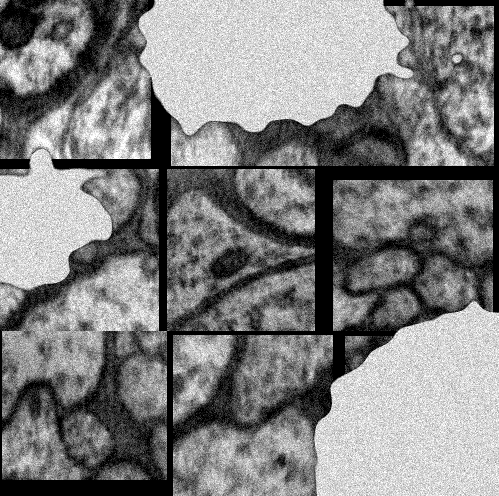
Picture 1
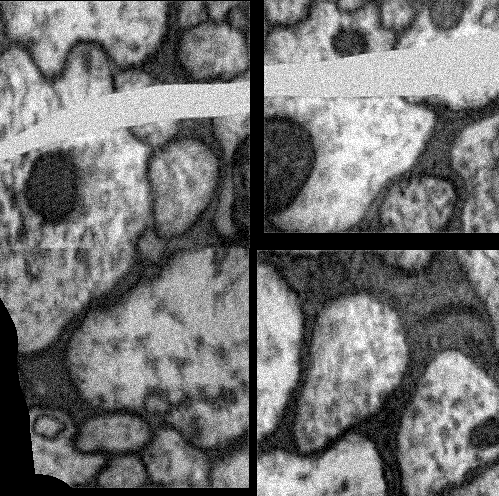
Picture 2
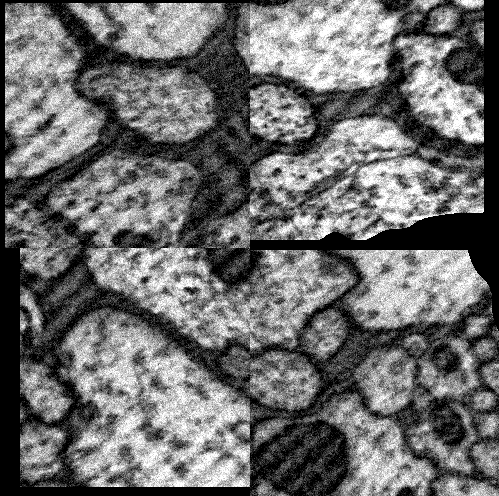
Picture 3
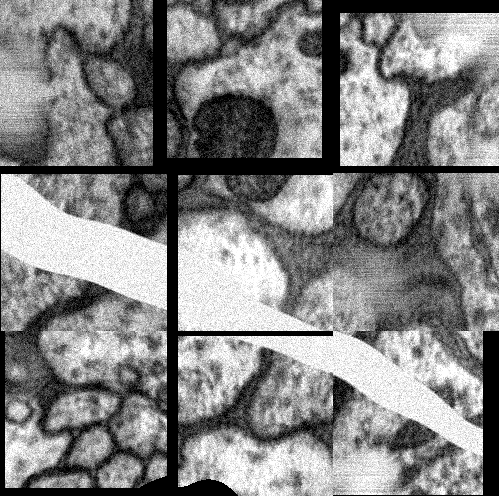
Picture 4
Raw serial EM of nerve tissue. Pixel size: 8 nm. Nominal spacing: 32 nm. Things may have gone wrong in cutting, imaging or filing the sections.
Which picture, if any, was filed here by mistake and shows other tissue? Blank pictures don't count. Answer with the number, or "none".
none

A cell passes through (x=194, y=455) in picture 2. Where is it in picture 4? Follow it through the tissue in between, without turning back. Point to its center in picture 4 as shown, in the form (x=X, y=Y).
(x=144, y=427)

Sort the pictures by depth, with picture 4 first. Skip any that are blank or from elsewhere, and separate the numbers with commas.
4, 2, 1, 3

